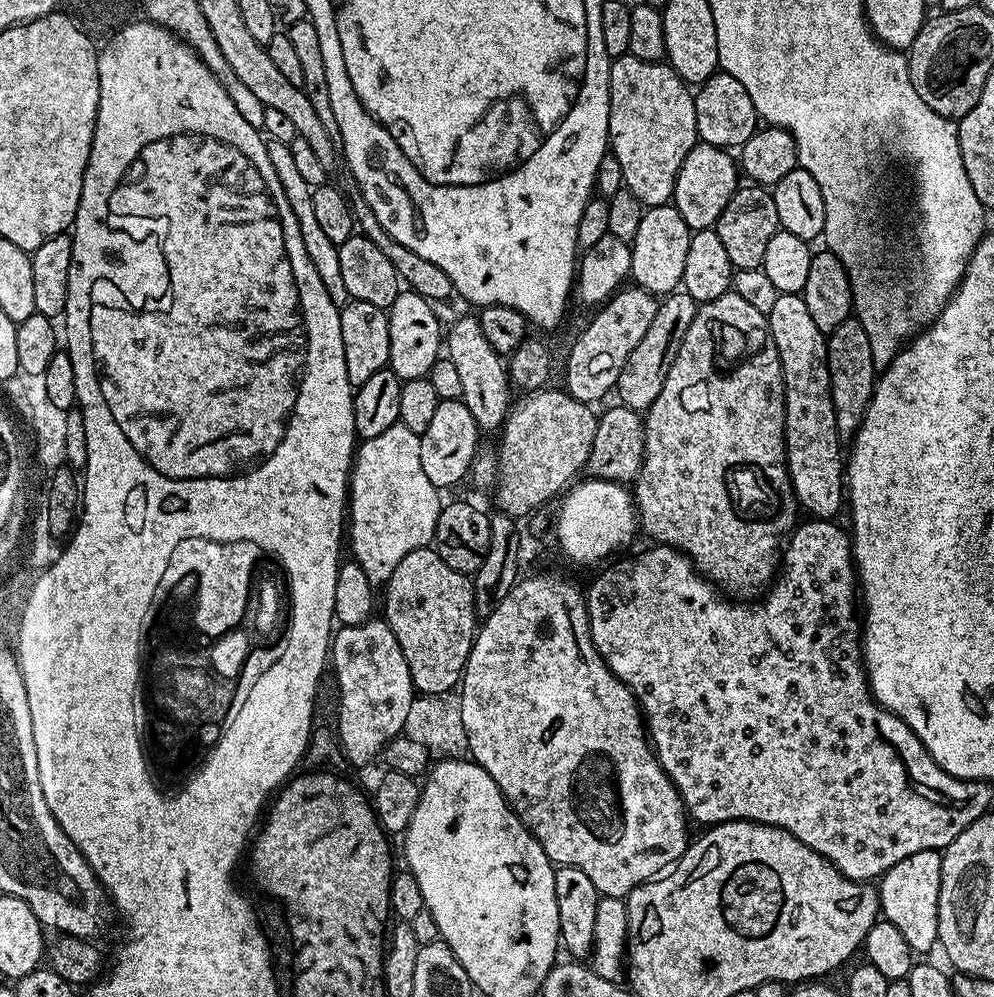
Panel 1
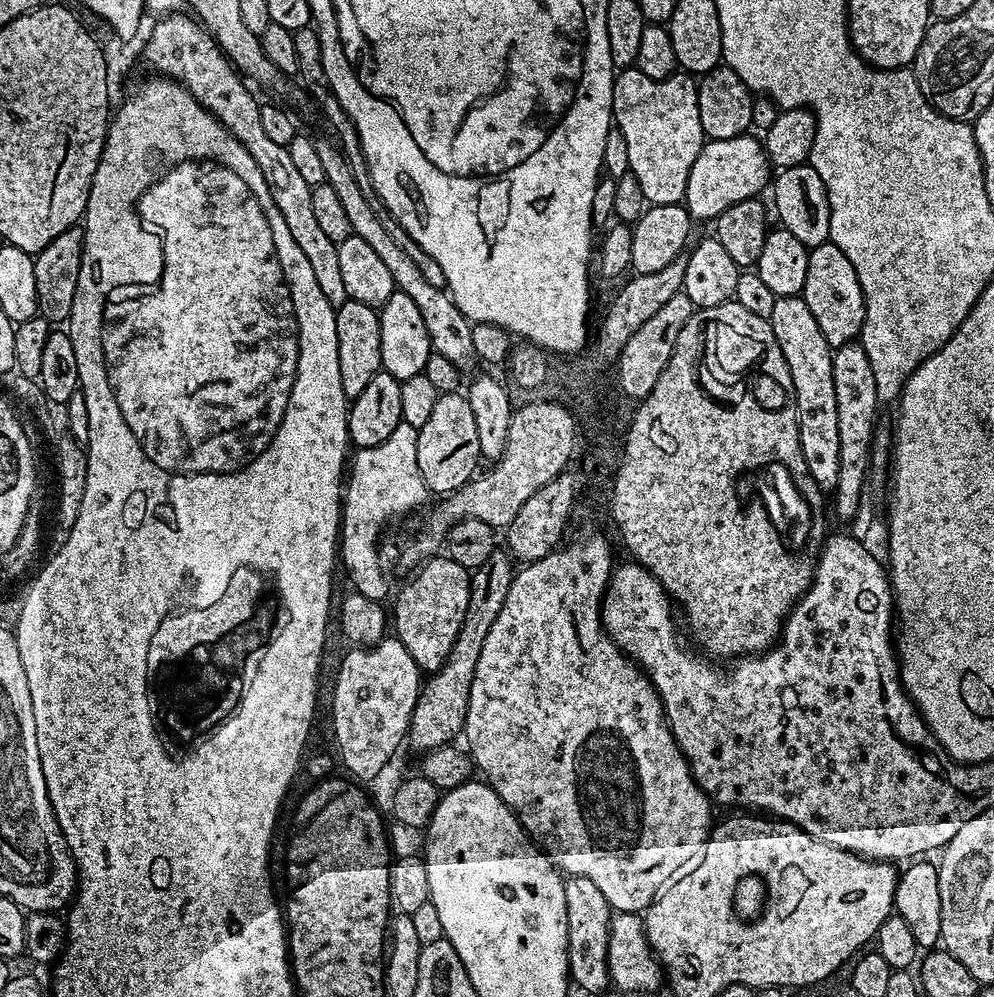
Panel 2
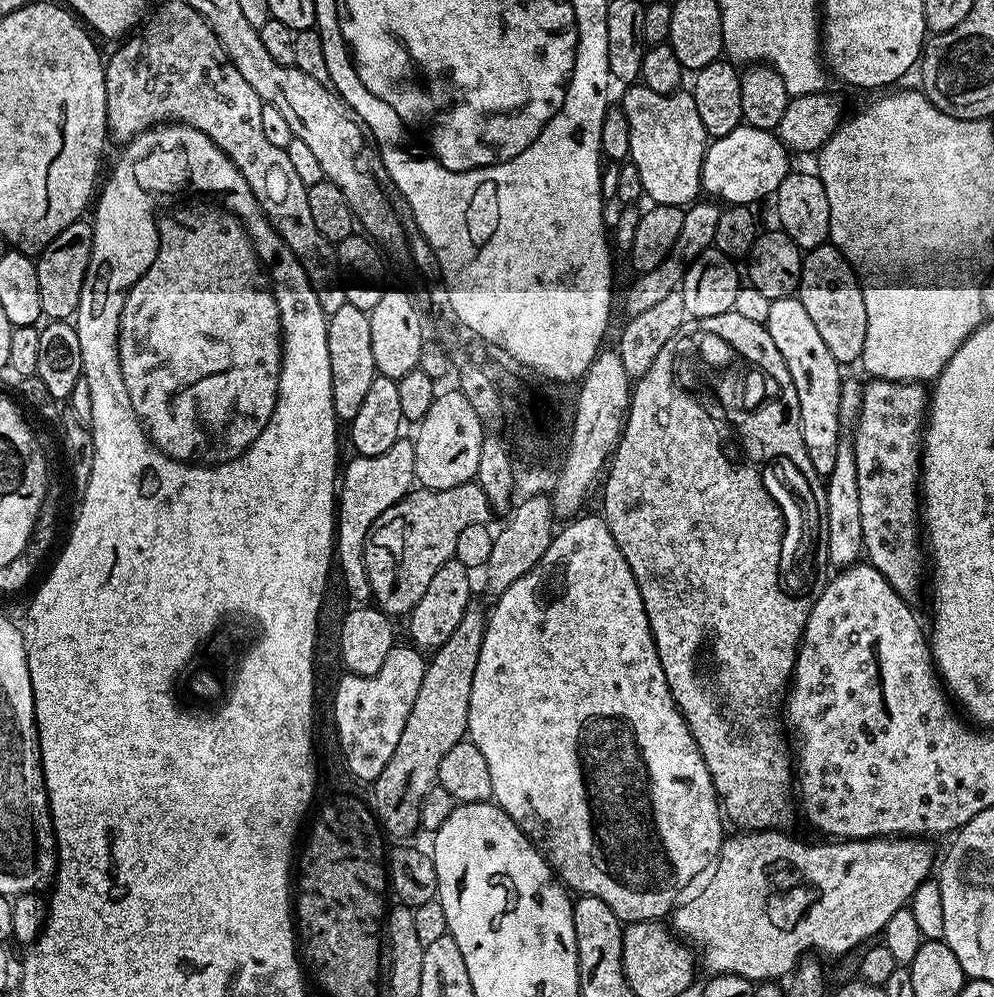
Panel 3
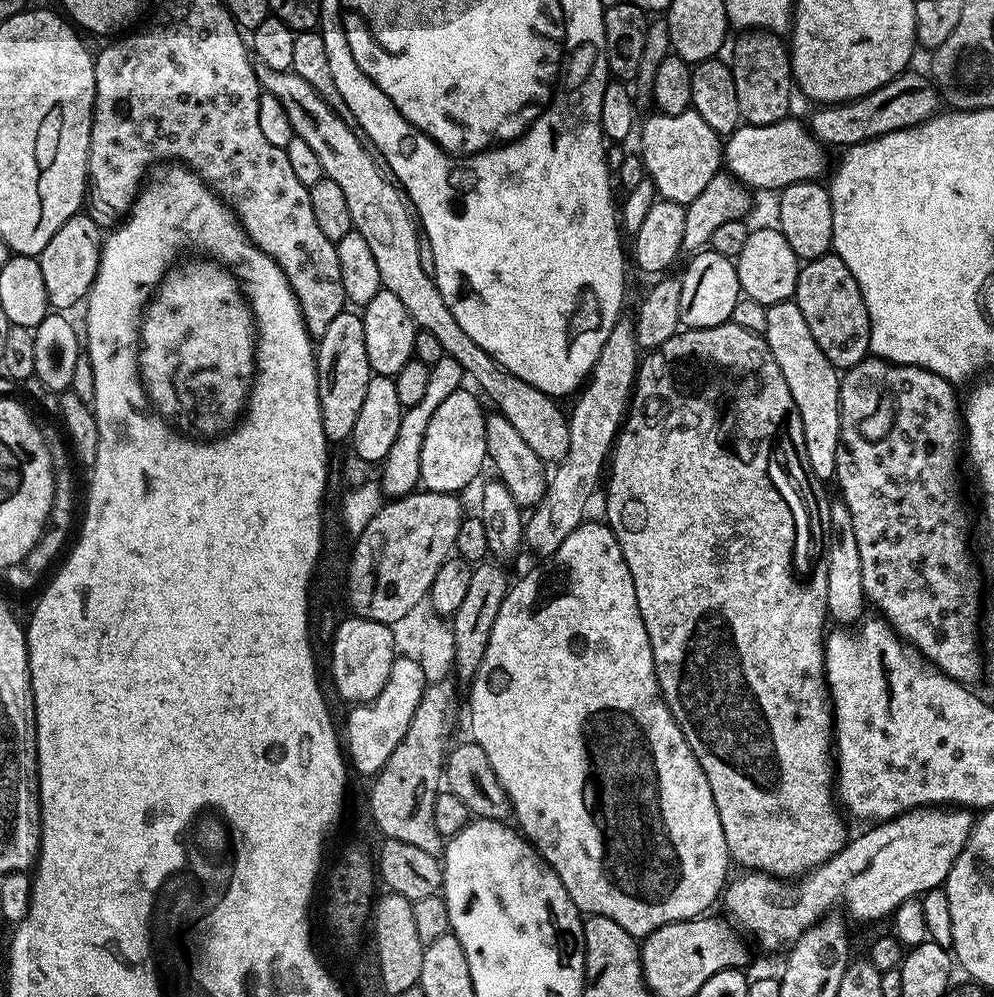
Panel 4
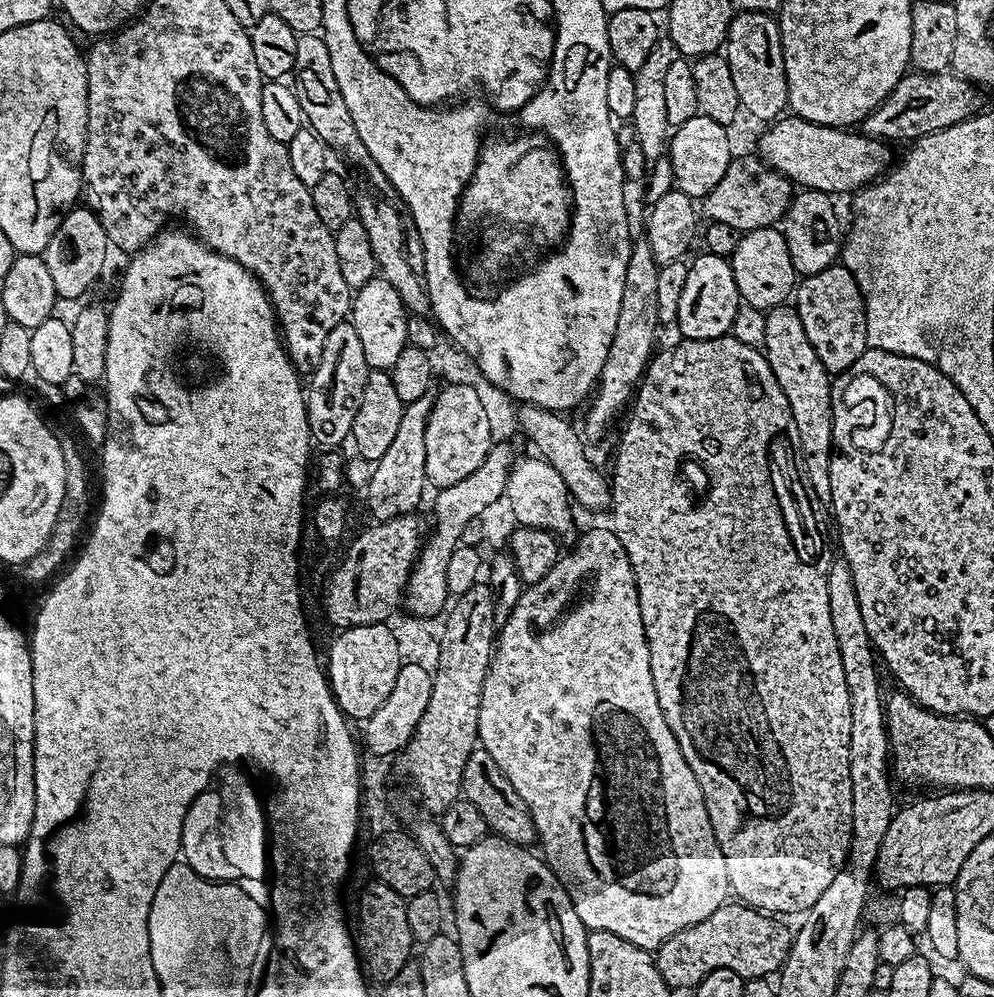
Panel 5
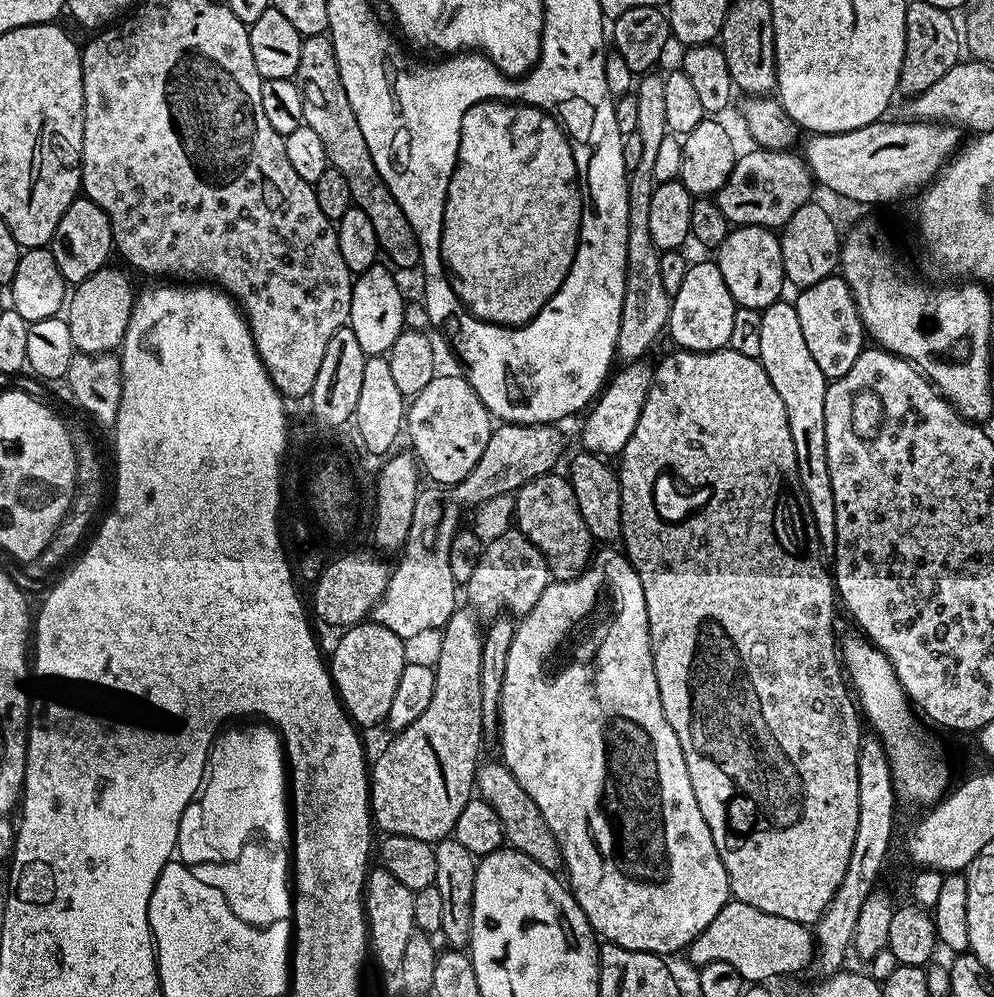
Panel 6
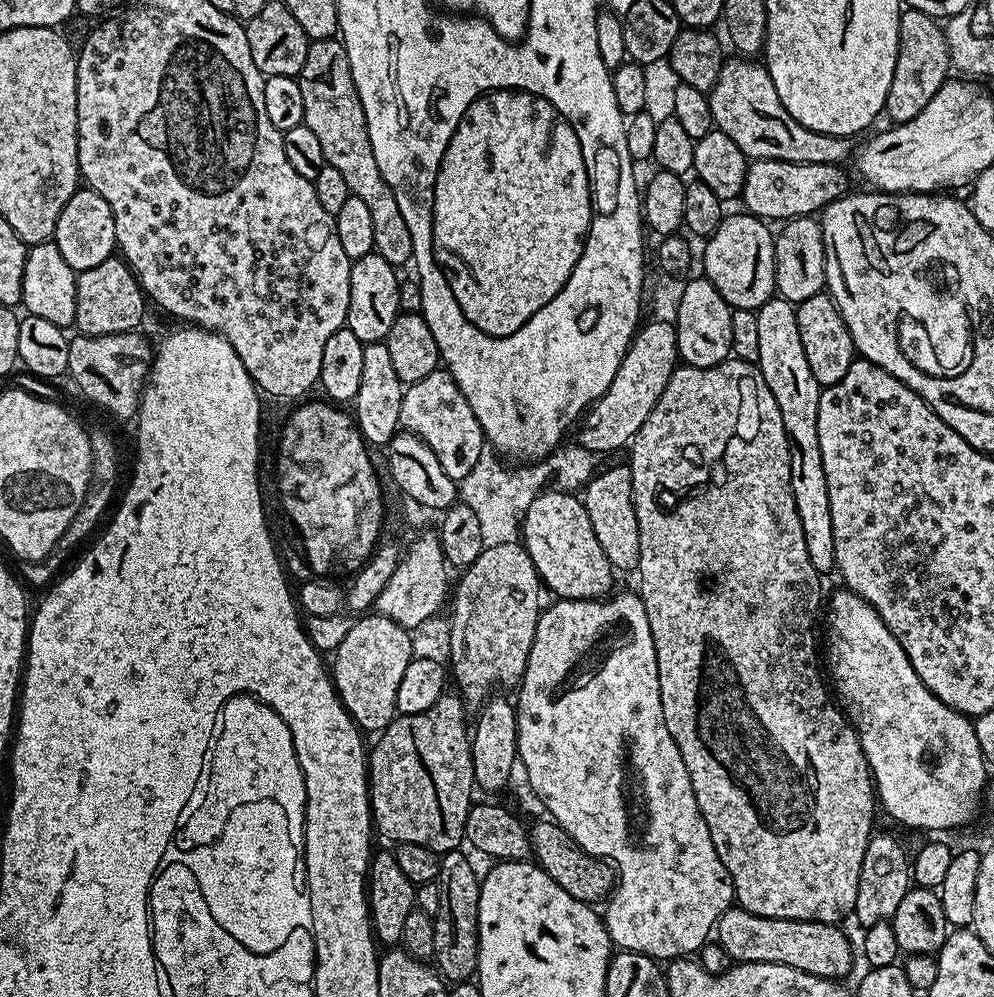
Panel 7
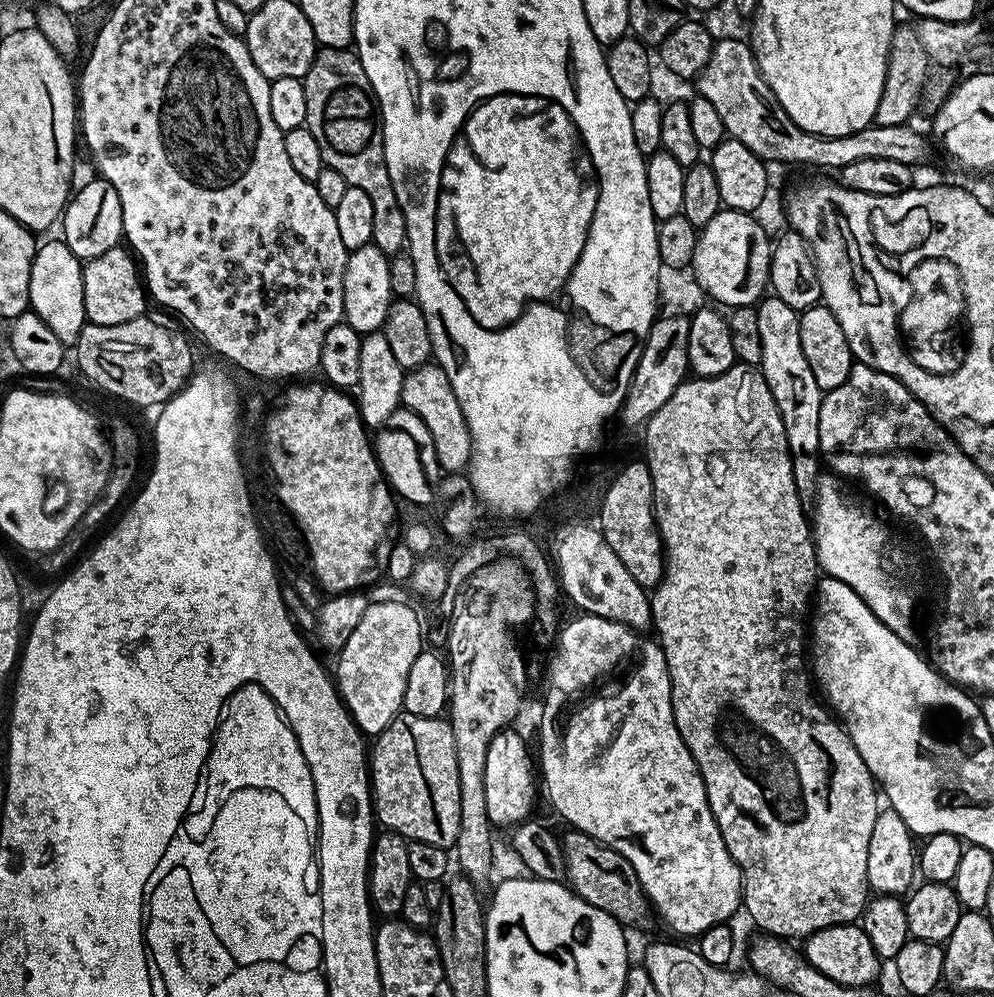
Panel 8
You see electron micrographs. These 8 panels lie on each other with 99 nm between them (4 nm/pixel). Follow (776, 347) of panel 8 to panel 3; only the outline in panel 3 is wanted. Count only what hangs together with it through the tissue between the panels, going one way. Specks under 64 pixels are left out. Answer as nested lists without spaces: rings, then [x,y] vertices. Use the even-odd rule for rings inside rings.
[[[795,295],[772,301],[766,327],[770,338],[774,338],[774,346],[778,346],[778,354],[782,354],[790,370],[794,390],[798,390],[798,410],[806,454],[810,454],[814,470],[818,470],[821,478],[826,478],[830,470],[834,470],[834,462],[838,459],[838,442],[842,435],[838,418],[842,366],[834,354],[830,354],[826,342],[822,342],[810,314],[806,314],[802,302]]]

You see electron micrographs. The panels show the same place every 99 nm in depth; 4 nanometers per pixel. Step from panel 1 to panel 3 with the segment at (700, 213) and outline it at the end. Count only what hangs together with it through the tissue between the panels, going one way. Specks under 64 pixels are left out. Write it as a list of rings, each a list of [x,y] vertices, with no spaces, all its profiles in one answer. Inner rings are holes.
[[[741,123],[740,127],[730,130],[730,134],[717,136],[709,143],[702,162],[700,186],[709,197],[719,198],[725,205],[752,206],[755,200],[764,200],[767,196],[769,199],[776,193],[780,183],[788,177],[788,159],[788,148],[775,131],[754,129]]]

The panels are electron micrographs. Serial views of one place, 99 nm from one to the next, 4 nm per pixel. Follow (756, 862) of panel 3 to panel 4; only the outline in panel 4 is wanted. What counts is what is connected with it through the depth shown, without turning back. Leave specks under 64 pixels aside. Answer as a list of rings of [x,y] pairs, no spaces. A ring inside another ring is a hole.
[[[959,806],[913,808],[910,812],[895,816],[893,820],[873,823],[869,827],[872,829],[861,836],[853,835],[844,848],[838,850],[838,854],[791,882],[766,872],[745,871],[740,874],[744,876],[738,877],[736,881],[733,879],[725,887],[722,905],[729,912],[727,915],[731,923],[741,933],[749,937],[752,935],[768,952],[776,952],[779,948],[784,950],[793,945],[804,931],[827,917],[835,904],[845,904],[849,914],[856,920],[880,920],[883,916],[885,919],[891,917],[902,902],[923,897],[925,892],[943,885],[958,854],[962,854],[970,838],[973,823],[973,813]]]

